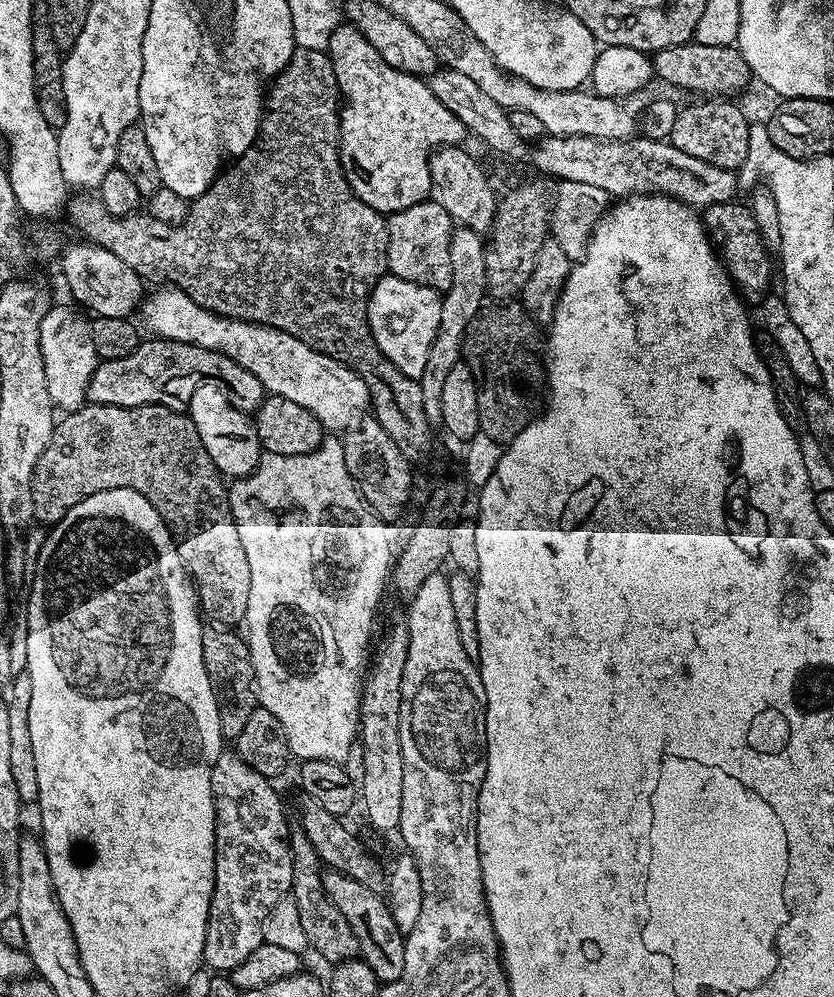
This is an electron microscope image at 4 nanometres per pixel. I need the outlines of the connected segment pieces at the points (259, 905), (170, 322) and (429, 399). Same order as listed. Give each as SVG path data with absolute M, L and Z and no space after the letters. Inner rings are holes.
M234 750L221 751L218 762L214 762L212 767L212 797L214 798L214 810L216 811L216 877L214 878L214 890L212 891L212 901L208 911L203 967L216 974L230 974L242 962L246 962L246 958L250 954L254 954L254 950L258 950L260 944L265 943L264 927L266 922L270 918L274 906L278 906L278 902L285 899L291 889L291 846L288 844L290 816L289 813L284 813L284 804L280 801L280 796L276 793L276 788L272 784L275 783L269 777L258 774L258 770L251 768Z
M160 286L152 291L143 297L138 316L144 319L143 327L148 327L153 337L197 344L226 354L250 370L250 374L262 382L265 393L290 398L290 402L310 410L310 414L314 414L314 418L318 418L329 433L340 434L336 432L350 427L364 411L369 411L370 397L366 382L362 382L354 370L326 354L316 352L306 342L277 328L269 328L266 324L250 324L247 320L217 316L198 306L198 302L194 302L194 298L180 288Z
M463 226L453 231L450 238L450 286L442 293L442 318L438 318L438 334L434 334L430 354L426 357L426 370L422 370L419 379L422 408L426 410L426 418L434 426L439 425L442 418L442 389L446 378L451 368L462 360L466 326L470 326L470 318L474 318L474 314L478 314L486 304L488 283L485 251L486 244L481 233Z

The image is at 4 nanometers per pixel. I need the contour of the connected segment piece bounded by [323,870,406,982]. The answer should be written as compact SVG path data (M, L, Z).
M331 870L323 873L325 893L332 900L354 930L358 938L360 956L374 970L377 981L397 980L402 974L402 966L406 966L404 953L405 933L398 930L394 922L394 914L390 914L388 901L375 888L362 886L362 882L354 882L354 878L346 878L346 874Z

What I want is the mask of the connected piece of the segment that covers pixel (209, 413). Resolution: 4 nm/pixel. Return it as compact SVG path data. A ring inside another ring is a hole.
M200 382L195 387L186 412L192 417L198 430L198 438L202 438L202 446L206 446L206 454L210 454L221 476L225 478L248 476L258 466L262 455L253 417L249 413L238 411L217 384Z

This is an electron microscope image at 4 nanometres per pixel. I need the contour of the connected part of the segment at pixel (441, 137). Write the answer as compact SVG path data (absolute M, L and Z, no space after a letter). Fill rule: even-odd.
M341 22L330 34L328 55L332 58L334 74L340 87L342 107L340 110L340 161L346 174L346 182L352 193L375 212L391 214L406 210L418 202L429 199L432 184L430 162L432 153L445 145L459 145L466 129L462 121L429 90L419 75L402 72L390 66L376 47L351 22Z

